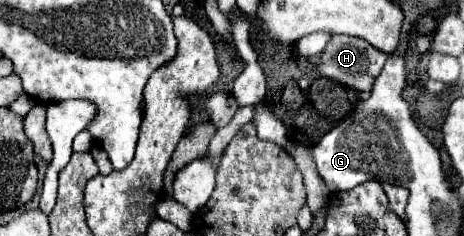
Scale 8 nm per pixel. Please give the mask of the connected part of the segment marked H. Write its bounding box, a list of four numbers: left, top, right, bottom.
[318,35,386,91]

